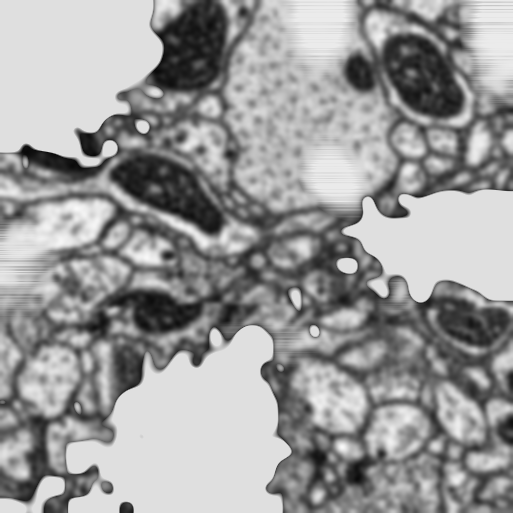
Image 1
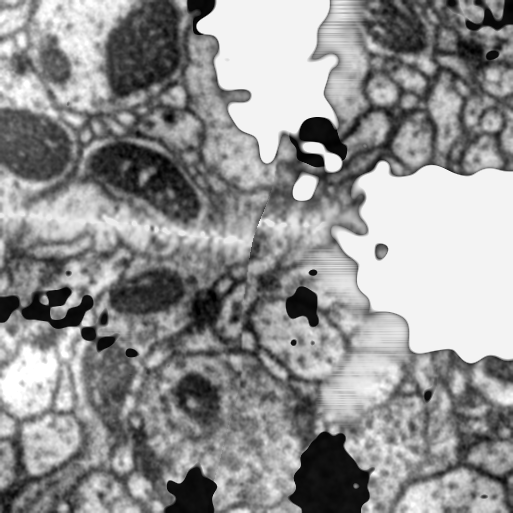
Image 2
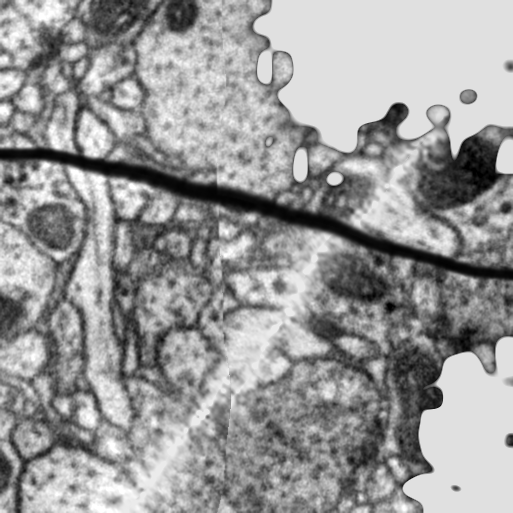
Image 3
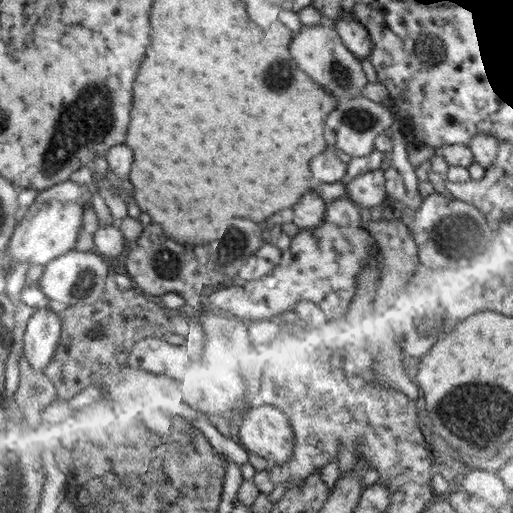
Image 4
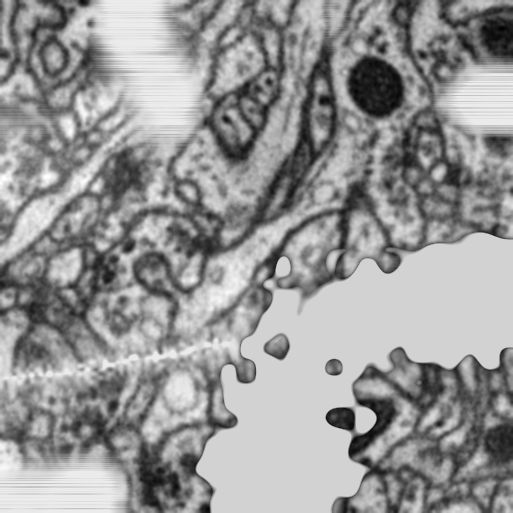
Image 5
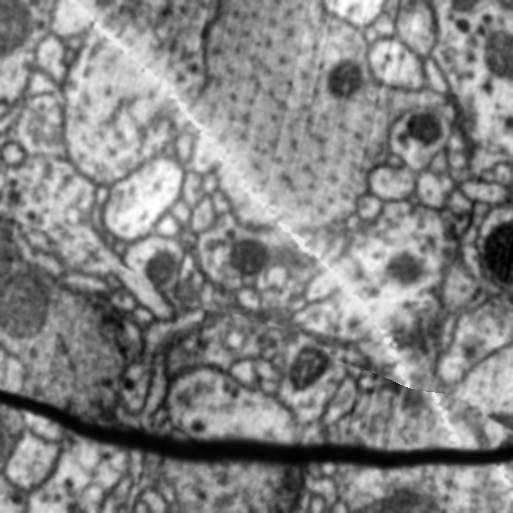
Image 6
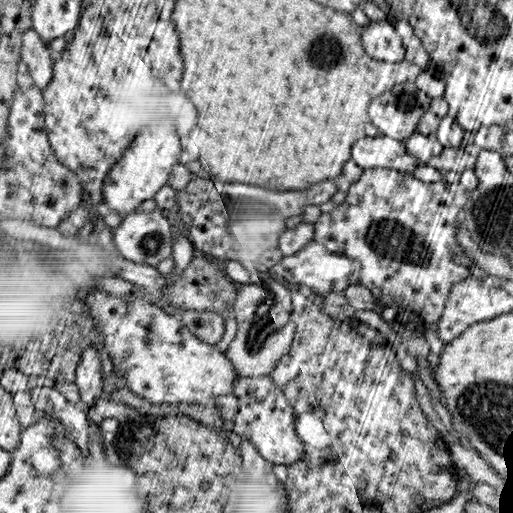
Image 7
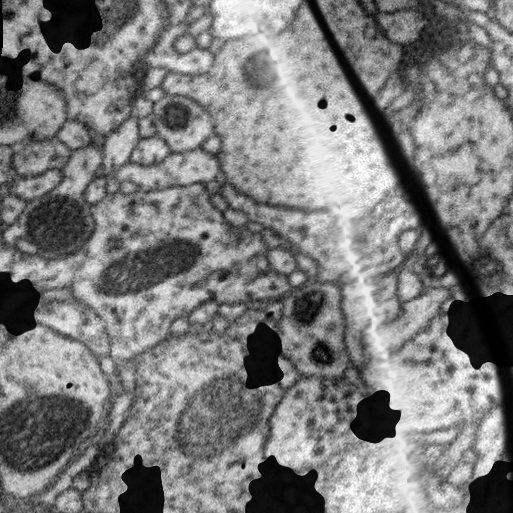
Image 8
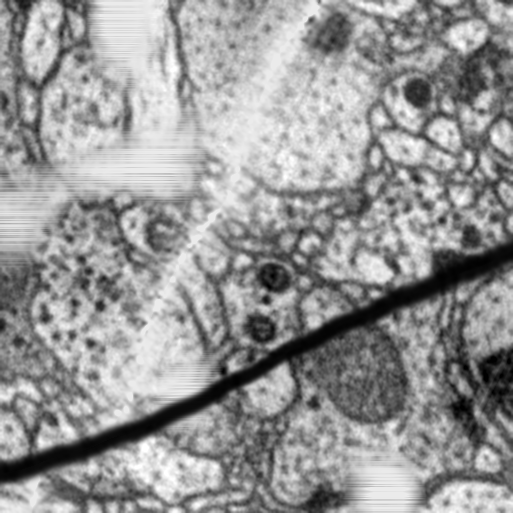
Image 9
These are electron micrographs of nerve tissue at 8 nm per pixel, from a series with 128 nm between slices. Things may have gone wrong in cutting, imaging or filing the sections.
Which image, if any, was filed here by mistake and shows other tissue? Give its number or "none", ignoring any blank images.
5

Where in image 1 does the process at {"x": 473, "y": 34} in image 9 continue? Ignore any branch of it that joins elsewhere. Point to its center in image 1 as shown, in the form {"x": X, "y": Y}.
{"x": 422, "y": 82}

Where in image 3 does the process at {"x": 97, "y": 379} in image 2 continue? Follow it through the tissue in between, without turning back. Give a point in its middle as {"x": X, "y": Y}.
{"x": 417, "y": 405}

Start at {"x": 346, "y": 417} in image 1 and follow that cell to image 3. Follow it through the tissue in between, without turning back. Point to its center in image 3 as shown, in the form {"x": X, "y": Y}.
{"x": 243, "y": 348}

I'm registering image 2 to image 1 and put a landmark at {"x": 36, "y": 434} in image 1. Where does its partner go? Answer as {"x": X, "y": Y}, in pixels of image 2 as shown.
{"x": 21, "y": 435}

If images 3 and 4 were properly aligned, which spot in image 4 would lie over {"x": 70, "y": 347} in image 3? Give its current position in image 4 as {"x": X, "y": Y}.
{"x": 400, "y": 436}

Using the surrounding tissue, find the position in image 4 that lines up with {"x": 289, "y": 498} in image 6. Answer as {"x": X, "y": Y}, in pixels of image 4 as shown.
{"x": 217, "y": 500}

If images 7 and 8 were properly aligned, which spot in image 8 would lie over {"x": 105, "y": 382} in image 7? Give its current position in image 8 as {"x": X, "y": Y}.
{"x": 481, "y": 410}

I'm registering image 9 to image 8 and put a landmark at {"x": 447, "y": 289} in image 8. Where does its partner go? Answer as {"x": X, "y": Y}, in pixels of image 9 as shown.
{"x": 145, "y": 263}

